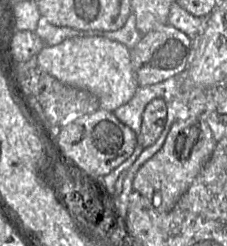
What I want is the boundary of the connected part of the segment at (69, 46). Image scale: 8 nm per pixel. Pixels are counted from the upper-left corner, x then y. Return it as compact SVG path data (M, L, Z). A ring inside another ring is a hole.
M103 36L72 37L55 46L45 46L37 55L38 67L60 82L94 94L101 109L113 112L126 104L136 93L138 83L132 69L130 49L124 44Z

